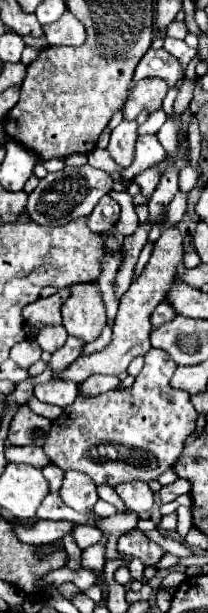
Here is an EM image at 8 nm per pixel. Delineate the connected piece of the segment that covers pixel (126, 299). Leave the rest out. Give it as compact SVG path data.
M170 227L162 233L162 237L156 241L154 253L148 261L148 265L144 267L142 275L138 277L136 283L130 285L130 289L124 293L124 297L120 299L120 309L118 315L114 319L114 335L112 341L108 343L108 347L104 347L98 353L92 353L88 357L78 357L70 367L66 367L58 379L70 379L74 383L82 383L84 379L88 379L94 373L104 373L104 375L118 375L120 371L126 371L126 367L130 365L130 361L138 355L146 355L150 345L150 313L154 311L154 307L158 303L164 301L170 283L174 281L178 267L182 265L182 235L178 233L176 227Z

